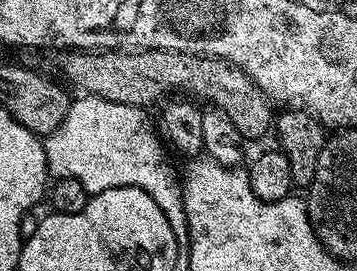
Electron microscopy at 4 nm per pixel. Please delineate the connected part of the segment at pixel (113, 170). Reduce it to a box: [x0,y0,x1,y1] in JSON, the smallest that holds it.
[45,94,186,232]

